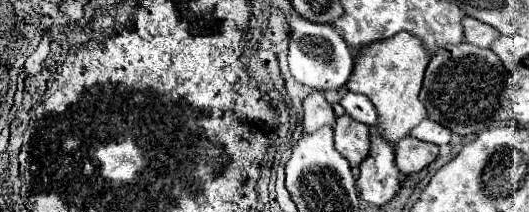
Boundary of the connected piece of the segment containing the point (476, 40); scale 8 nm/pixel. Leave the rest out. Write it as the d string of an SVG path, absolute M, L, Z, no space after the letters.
M465 18L463 28L465 28L465 40L479 48L489 48L491 42L499 38L499 32L493 26L487 26L485 22L479 22L475 18Z

